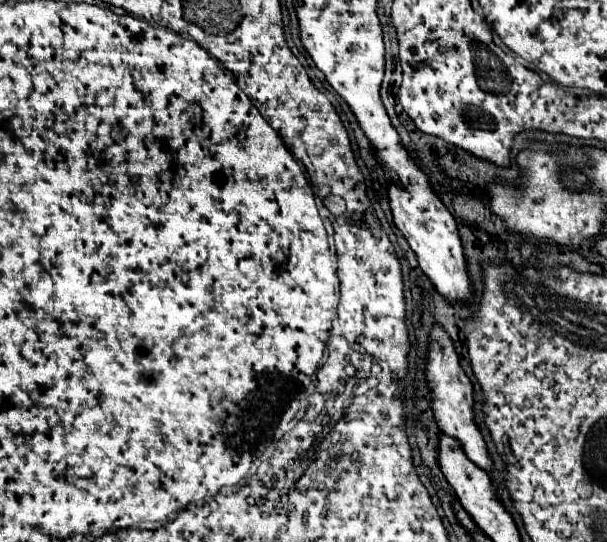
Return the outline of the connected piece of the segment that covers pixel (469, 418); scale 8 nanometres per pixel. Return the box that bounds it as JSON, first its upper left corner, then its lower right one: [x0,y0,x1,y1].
[426,326,494,472]

